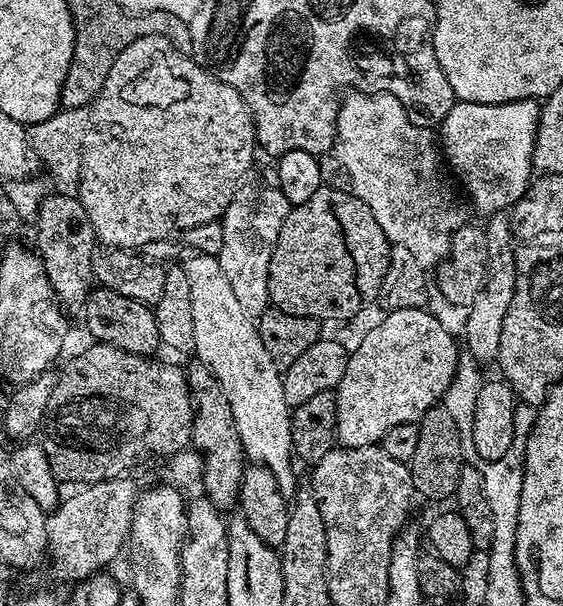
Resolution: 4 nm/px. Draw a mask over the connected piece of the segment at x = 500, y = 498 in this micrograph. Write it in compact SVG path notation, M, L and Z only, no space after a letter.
M518 402L514 409L514 437L511 441L510 448L507 449L505 455L492 463L497 466L495 471L489 466L484 468L483 488L486 489L487 502L491 505L491 511L494 514L494 539L490 543L487 552L487 565L505 565L511 555L515 555L515 529L519 521L519 501L523 493L523 477L525 476L525 442L527 441L531 429L537 420L538 408L532 403Z

